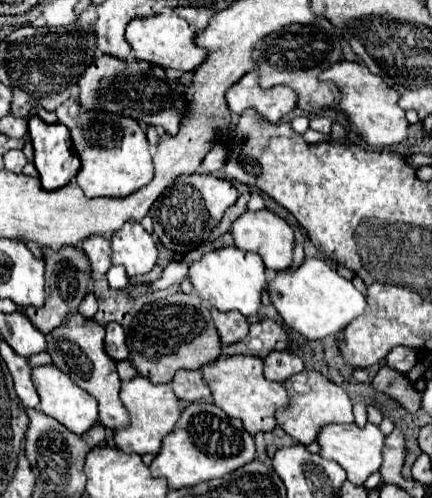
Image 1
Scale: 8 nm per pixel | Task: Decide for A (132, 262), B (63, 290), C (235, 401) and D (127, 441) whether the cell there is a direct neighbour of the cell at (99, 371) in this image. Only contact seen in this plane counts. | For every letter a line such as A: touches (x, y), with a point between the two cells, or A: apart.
A: apart
B: touches (63, 324)
C: apart
D: touches (124, 408)

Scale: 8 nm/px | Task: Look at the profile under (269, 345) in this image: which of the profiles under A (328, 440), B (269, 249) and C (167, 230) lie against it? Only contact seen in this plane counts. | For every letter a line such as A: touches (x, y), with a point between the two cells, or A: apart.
A: apart
B: apart
C: apart

